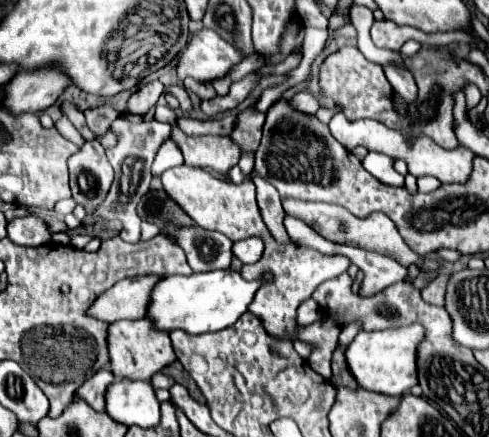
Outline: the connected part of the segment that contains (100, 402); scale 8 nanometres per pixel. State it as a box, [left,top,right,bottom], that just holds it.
[74,369,114,411]

